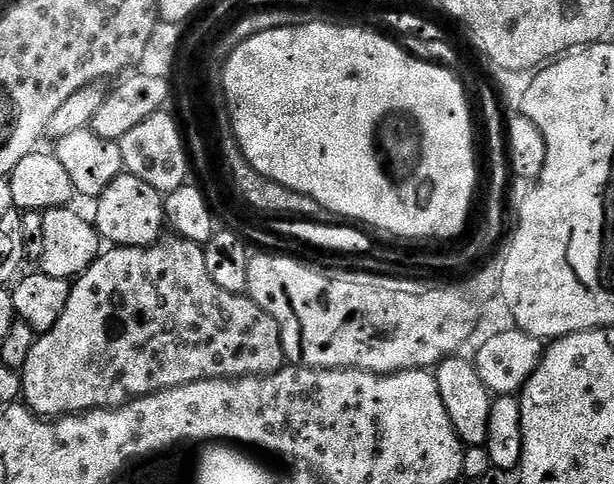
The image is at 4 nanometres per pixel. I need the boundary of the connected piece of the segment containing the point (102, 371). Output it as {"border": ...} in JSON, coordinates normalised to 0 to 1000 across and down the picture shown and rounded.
{"border":[[[262,490],[241,510],[178,508],[135,564],[124,570],[117,585],[114,622],[107,622],[107,638],[101,638],[101,655],[88,663],[88,680],[70,686],[60,698],[55,721],[49,721],[49,738],[42,738],[39,764],[31,769],[37,831],[57,857],[80,870],[106,857],[135,857],[140,849],[197,841],[215,824],[228,824],[235,816],[248,816],[254,808],[269,808],[279,800],[295,800],[337,783],[396,783],[401,775],[445,775],[464,756],[453,663],[446,663],[446,655],[440,655],[440,647],[433,647],[433,638],[406,618],[402,607],[368,605],[368,597],[349,589],[342,564],[336,564],[336,531],[327,504],[292,490],[279,492]]]}

